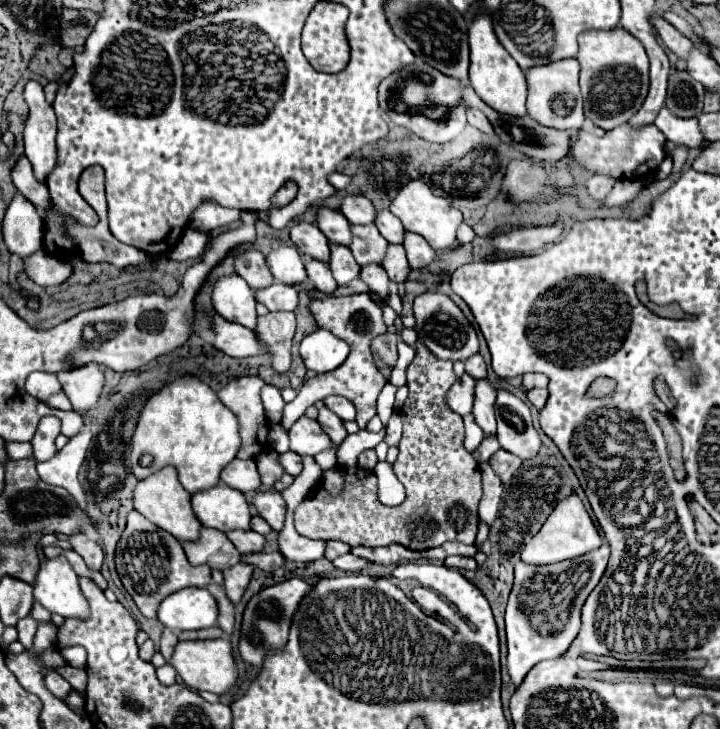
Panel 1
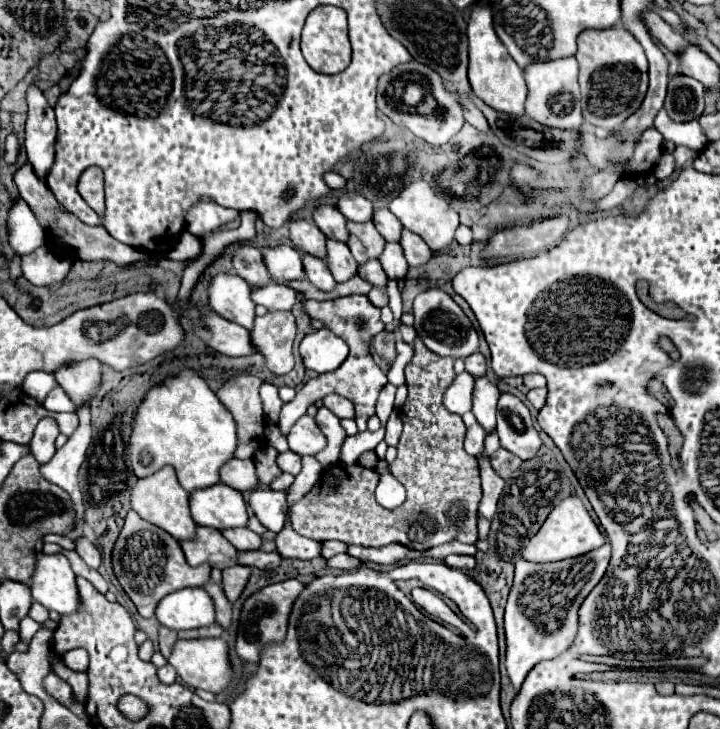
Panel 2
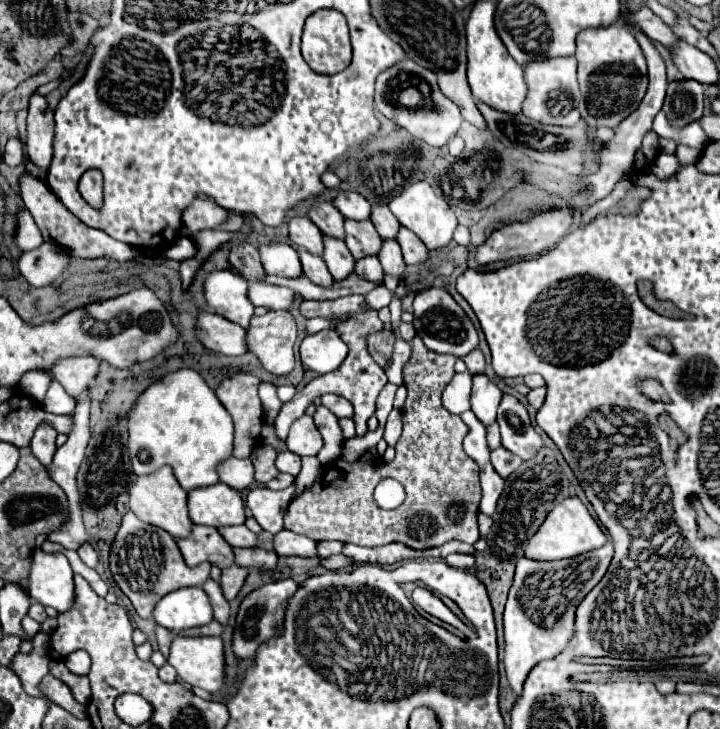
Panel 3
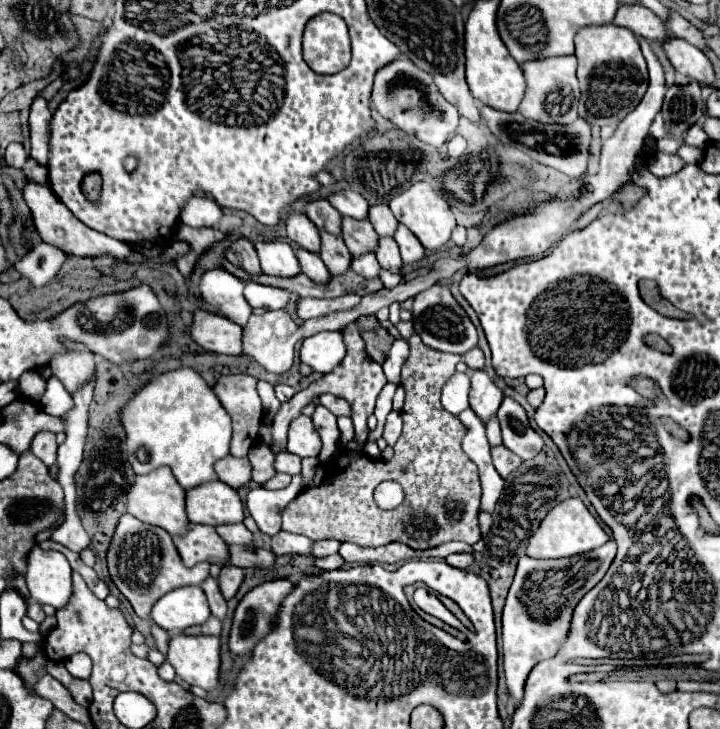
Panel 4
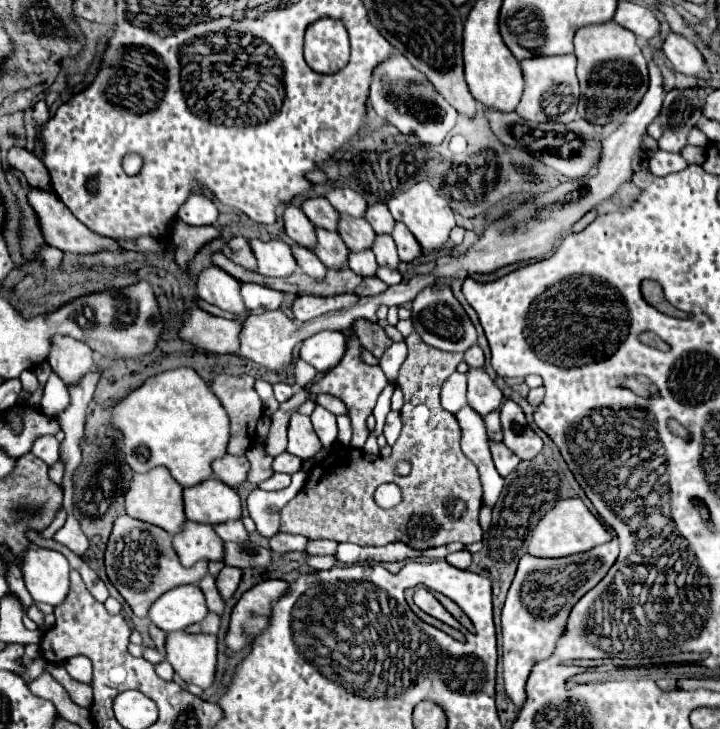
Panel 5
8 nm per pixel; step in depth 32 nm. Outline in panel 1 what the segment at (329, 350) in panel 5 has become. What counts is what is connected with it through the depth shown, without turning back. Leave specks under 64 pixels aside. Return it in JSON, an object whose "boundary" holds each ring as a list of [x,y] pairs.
{"boundary":[[[318,328],[300,342],[300,356],[306,368],[318,374],[336,370],[348,358],[348,352],[348,344],[324,328]]]}

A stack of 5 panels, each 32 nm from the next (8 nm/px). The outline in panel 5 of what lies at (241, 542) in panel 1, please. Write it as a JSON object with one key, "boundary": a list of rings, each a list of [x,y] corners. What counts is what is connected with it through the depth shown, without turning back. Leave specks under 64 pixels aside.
{"boundary":[[[240,520],[214,524],[212,528],[224,542],[228,542],[228,540],[230,542],[246,542],[248,540],[248,532],[246,532],[246,528],[244,528],[244,524]]]}

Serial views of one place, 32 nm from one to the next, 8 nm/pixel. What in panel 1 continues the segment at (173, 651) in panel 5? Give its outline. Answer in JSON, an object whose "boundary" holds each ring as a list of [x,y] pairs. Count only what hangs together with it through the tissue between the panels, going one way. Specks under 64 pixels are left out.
{"boundary":[[[216,638],[216,640],[188,640],[188,642],[178,642],[174,648],[174,654],[170,658],[170,664],[176,668],[178,676],[188,688],[194,690],[208,690],[214,694],[224,694],[238,676],[236,662],[232,658],[232,648],[228,640]]]}

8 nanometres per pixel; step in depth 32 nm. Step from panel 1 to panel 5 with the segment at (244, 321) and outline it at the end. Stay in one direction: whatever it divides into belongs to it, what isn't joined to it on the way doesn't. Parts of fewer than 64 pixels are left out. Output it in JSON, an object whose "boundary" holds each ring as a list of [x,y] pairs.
{"boundary":[[[208,266],[198,274],[196,290],[200,298],[226,312],[248,312],[240,300],[240,282],[218,266]]]}

